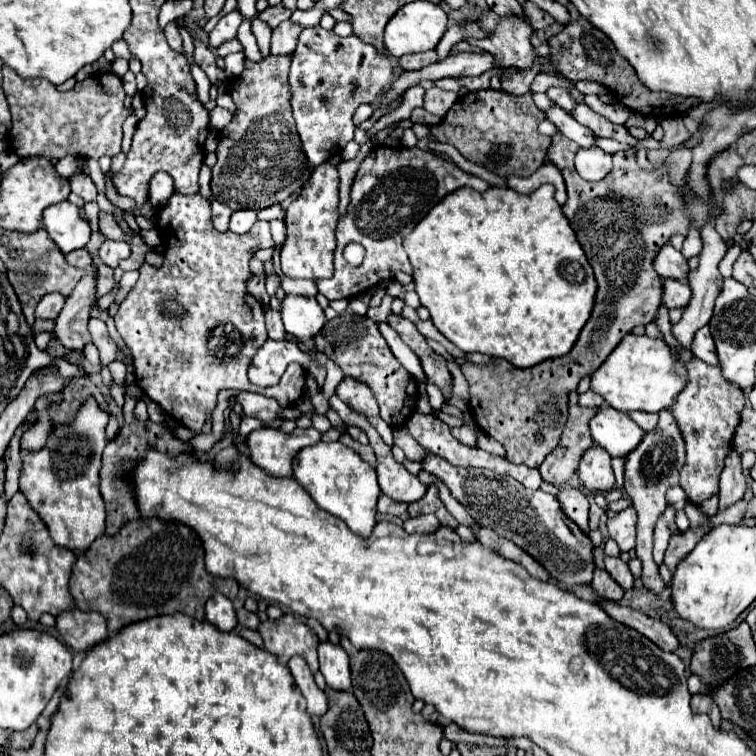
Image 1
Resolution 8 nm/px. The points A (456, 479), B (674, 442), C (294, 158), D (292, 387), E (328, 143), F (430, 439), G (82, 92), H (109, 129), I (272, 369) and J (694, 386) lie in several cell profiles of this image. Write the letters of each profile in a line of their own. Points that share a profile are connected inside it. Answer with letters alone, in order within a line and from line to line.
A
B
C
D
E
F
G H
I
J

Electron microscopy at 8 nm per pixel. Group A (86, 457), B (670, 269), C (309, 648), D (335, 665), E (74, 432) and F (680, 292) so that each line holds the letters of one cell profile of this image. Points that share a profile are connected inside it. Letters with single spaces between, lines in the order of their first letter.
A E
B
C
D
F

